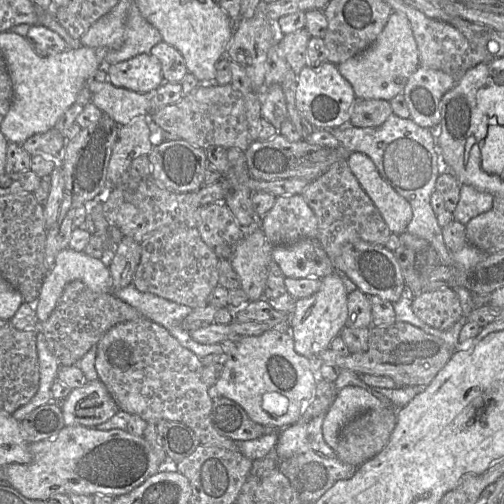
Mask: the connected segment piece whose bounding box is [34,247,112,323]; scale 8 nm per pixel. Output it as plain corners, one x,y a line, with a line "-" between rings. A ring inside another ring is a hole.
69,247
63,249
57,254
53,268
46,273
40,294
34,304
40,323
45,322
49,318
56,308
65,287
74,280
82,281
88,288
97,293
111,292
112,278
110,270
101,259
95,259
84,252
77,252

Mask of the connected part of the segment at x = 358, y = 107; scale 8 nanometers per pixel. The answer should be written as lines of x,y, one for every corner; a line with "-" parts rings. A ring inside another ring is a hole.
356,98
351,106
349,124
354,127
378,127
392,114
388,100

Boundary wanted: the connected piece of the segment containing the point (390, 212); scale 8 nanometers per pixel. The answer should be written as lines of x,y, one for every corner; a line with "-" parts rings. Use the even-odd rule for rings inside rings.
352,152
347,162
390,231
397,235
406,232
413,215
411,204
381,177
375,163
366,154

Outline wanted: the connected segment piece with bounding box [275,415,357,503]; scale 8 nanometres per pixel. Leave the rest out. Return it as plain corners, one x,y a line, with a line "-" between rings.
324,415
308,422
297,422
277,430
278,441
275,451
278,468
288,478
300,497
309,503
316,502
338,480
350,479
357,467
340,460
335,451
323,438
322,423

